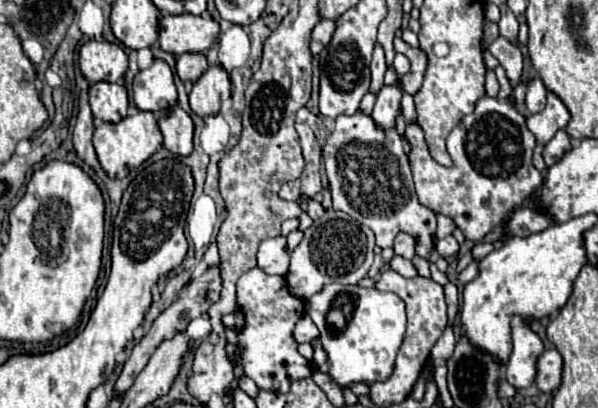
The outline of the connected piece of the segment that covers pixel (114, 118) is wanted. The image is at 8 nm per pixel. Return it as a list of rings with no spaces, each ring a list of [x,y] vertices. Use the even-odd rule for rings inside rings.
[[[94,83],[90,85],[90,107],[92,115],[104,123],[118,123],[128,111],[126,87],[118,83]]]

